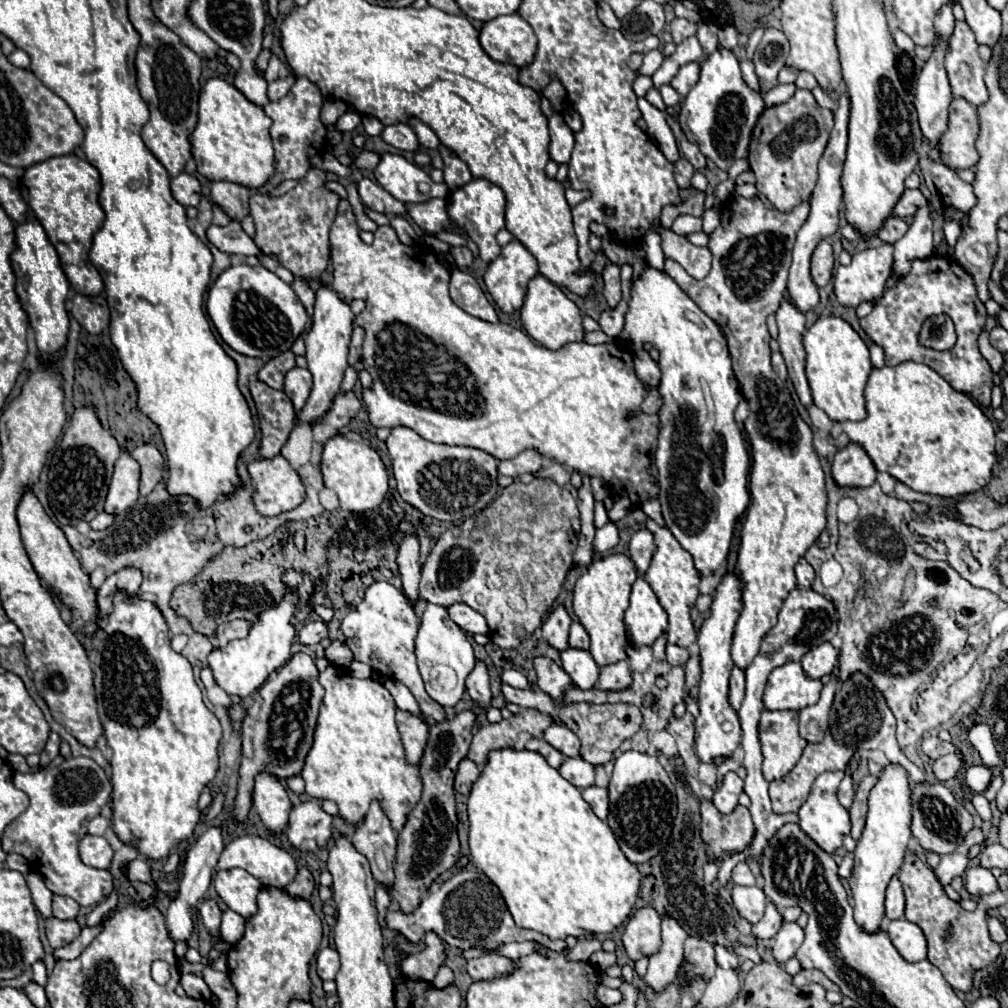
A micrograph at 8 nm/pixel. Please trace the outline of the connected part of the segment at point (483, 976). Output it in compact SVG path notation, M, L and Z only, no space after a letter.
M486 954L480 958L468 960L466 970L472 976L472 980L492 980L496 976L510 974L514 970L514 962L498 954Z

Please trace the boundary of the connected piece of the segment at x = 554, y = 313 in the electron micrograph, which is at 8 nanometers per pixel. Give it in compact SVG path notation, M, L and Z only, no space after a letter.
M536 276L528 284L526 302L520 310L520 320L526 328L526 332L544 348L548 350L560 350L570 342L582 342L584 340L584 326L582 326L582 314L578 306L564 294L564 290L556 284L552 284L544 276Z

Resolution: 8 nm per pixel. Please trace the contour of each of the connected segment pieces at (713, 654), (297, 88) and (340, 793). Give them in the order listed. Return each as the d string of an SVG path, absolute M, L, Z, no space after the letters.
M726 572L716 588L710 616L704 620L698 632L698 646L700 646L700 666L702 666L702 680L700 680L700 694L698 706L700 716L696 718L696 754L700 762L712 764L714 758L728 758L740 746L740 722L736 712L728 704L728 678L734 662L730 658L730 646L734 636L736 620L742 612L742 590L744 582L738 574Z
M298 78L288 96L270 102L264 106L264 112L268 118L272 118L270 136L276 148L276 172L280 178L272 178L272 184L266 184L260 188L262 194L270 192L276 184L284 180L298 180L302 178L310 168L310 156L322 154L326 150L326 126L320 122L320 108L322 108L322 94L308 78Z
M328 666L320 672L320 684L326 690L322 700L318 726L316 726L316 740L312 750L306 756L306 764L302 770L302 778L306 782L306 794L318 800L334 800L338 804L338 814L344 822L360 826L368 812L372 800L378 800L382 810L386 812L394 830L402 830L410 810L418 804L422 796L422 780L420 780L420 766L408 764L404 756L404 748L400 742L400 734L396 728L396 704L390 692L378 680L358 680L346 674L340 668Z

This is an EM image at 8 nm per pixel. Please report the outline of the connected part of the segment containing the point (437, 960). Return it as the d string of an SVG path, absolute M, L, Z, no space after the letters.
M428 932L424 938L424 950L418 954L407 956L401 963L401 973L412 980L426 980L432 983L438 968L444 964L444 942L434 934Z

